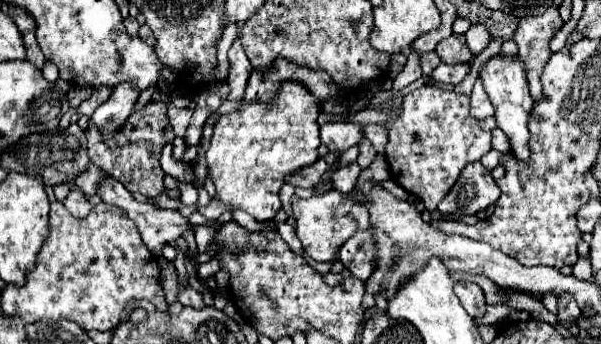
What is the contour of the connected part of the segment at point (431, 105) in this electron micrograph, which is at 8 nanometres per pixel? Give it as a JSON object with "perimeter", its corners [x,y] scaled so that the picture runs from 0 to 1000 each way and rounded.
{"perimeter":[[[710,247],[710,253],[700,253],[687,270],[681,270],[671,288],[671,323],[647,375],[647,416],[641,433],[641,456],[647,474],[651,509],[657,503],[654,520],[661,520],[661,532],[671,549],[694,567],[704,584],[707,608],[727,613],[727,596],[747,561],[747,549],[757,538],[767,491],[777,474],[797,468],[814,439],[817,439],[817,387],[804,381],[797,369],[797,352],[780,334],[780,282],[764,276],[757,265],[740,265],[740,259]]]}

